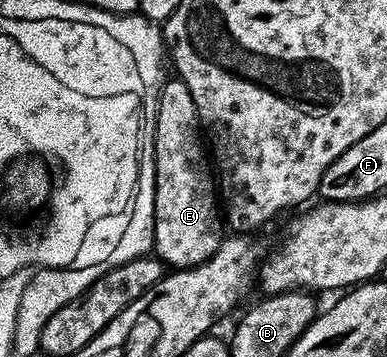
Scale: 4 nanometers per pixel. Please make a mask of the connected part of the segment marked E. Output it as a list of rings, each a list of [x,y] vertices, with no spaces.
[[[166,78],[157,94],[155,121],[155,209],[151,212],[151,247],[173,269],[194,267],[217,252],[223,238],[219,187],[203,142],[195,97],[181,79]]]

